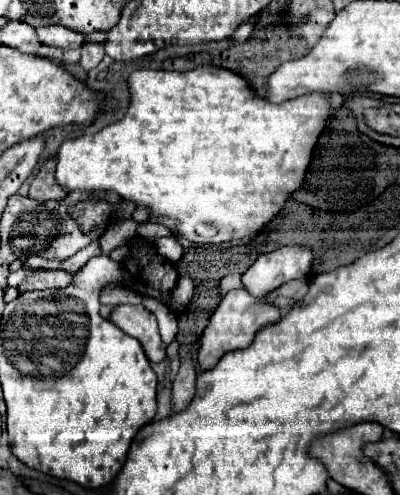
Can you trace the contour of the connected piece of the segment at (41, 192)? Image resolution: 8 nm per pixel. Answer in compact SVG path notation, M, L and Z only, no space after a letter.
M51 157L43 167L41 171L37 173L37 177L33 179L31 187L29 187L29 197L37 199L37 201L47 201L47 199L61 199L65 197L65 189L57 187L53 183L53 169L55 169L55 159Z

